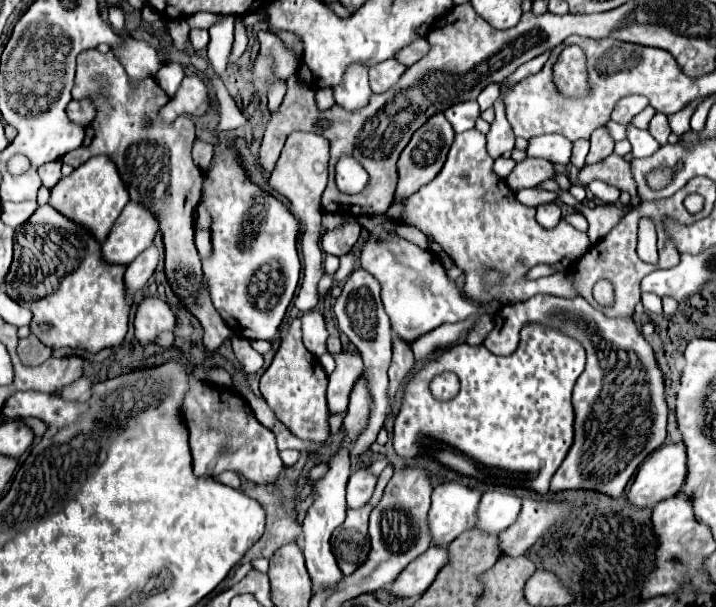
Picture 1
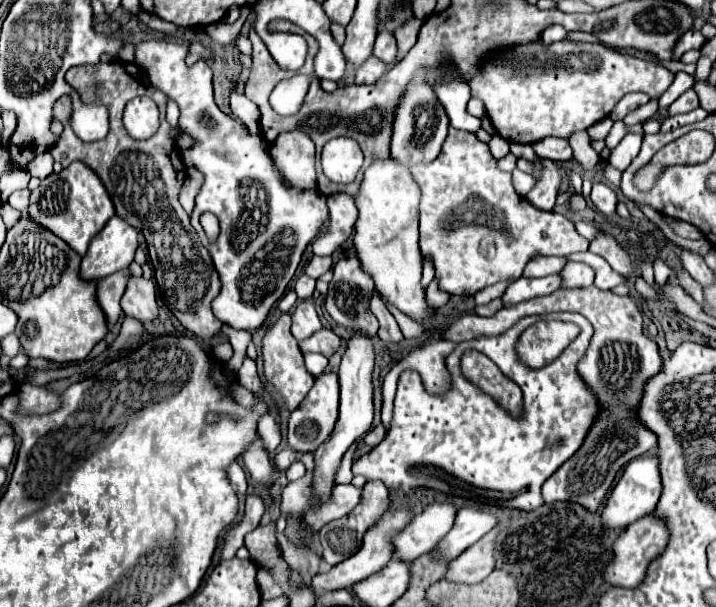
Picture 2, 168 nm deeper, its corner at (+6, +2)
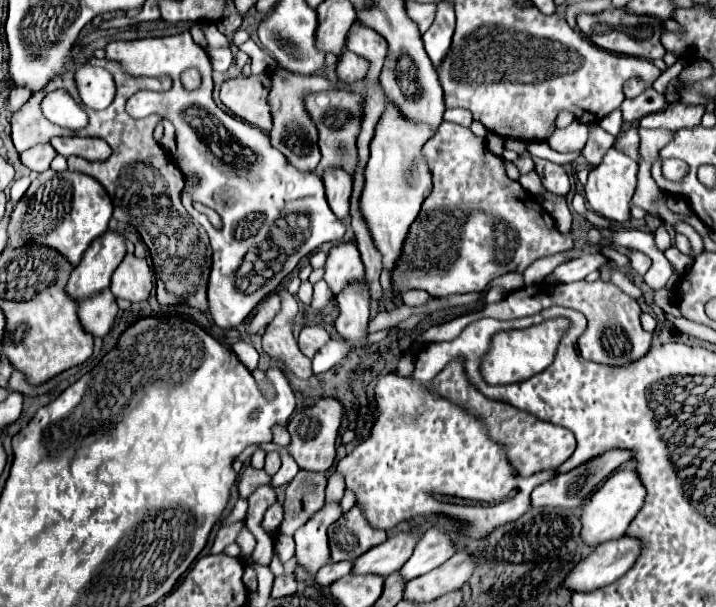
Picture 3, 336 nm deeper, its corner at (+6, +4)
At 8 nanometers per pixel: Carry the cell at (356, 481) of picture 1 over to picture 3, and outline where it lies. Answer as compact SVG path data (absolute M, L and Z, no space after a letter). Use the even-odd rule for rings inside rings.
M329 502L309 522L305 522L295 532L295 558L301 566L305 566L311 574L315 574L329 560L329 544L327 544L327 526L341 518L341 502Z

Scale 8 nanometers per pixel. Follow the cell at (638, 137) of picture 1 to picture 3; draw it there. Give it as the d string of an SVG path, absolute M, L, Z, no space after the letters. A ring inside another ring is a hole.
M609 148L601 164L589 172L589 180L585 184L585 198L589 208L615 222L629 220L629 200L635 192L635 182L637 182L635 174L637 174L637 162L629 158L625 152L617 148Z

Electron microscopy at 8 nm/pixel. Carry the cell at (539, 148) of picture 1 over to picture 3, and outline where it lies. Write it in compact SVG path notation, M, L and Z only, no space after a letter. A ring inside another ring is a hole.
M573 122L569 128L563 128L563 130L555 130L547 144L557 150L557 152L575 152L575 150L581 150L587 142L587 126L581 124L581 122Z

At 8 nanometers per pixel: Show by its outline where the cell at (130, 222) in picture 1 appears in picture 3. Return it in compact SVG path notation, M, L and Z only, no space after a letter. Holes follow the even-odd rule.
M107 230L103 236L91 242L79 266L75 266L75 270L71 272L71 278L65 288L67 294L81 302L83 298L89 298L107 288L111 282L111 274L121 264L125 254L127 254L125 234L117 230Z

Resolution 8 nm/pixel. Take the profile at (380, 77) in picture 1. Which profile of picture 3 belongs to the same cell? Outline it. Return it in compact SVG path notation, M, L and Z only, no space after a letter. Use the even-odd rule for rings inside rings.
M345 52L337 64L337 76L345 84L365 78L367 70L369 70L369 62L365 58L353 54L353 52Z

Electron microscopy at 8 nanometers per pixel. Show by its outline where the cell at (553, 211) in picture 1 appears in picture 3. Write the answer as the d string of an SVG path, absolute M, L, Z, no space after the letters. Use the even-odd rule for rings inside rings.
M533 158L533 164L535 164L535 172L539 174L541 184L547 192L557 194L557 196L565 196L569 192L569 176L559 164L553 164L553 162L541 160L541 158Z

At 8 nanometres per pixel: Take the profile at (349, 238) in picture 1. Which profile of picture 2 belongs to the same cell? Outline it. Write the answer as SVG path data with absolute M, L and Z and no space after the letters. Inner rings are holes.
M343 192L327 196L327 206L329 206L331 222L319 234L319 238L313 240L315 256L331 256L351 236L357 220L355 202L351 196L345 196Z

